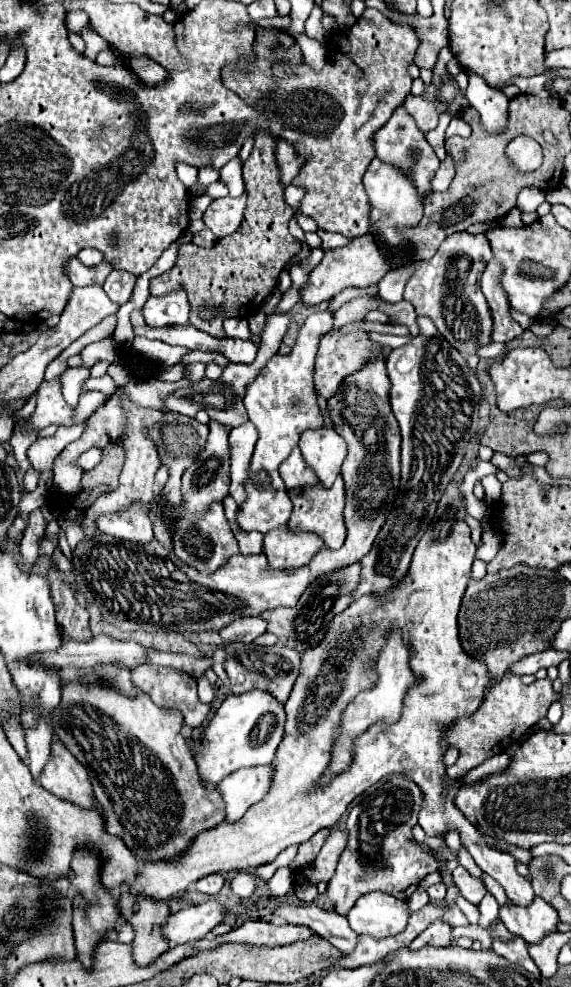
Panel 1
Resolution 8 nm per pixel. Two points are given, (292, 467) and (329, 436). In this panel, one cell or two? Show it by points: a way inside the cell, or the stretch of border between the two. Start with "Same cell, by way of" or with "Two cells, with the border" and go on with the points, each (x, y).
Two cells, with the border (298, 446), (300, 448), (302, 457), (304, 458), (304, 463), (306, 463), (306, 465), (310, 469), (312, 469), (312, 471), (316, 474), (319, 484)

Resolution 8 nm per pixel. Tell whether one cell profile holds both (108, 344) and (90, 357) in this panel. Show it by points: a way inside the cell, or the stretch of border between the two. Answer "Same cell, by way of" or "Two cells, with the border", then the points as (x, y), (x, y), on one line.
Same cell, by way of (98, 349)

